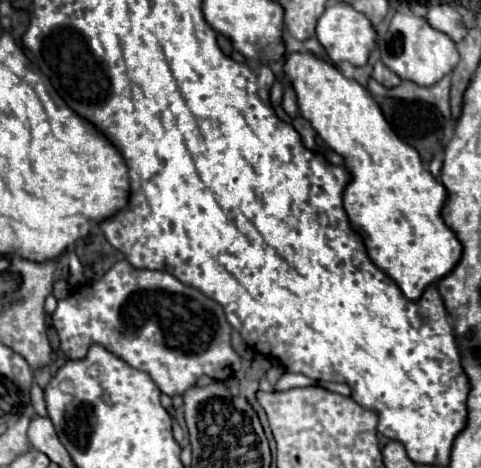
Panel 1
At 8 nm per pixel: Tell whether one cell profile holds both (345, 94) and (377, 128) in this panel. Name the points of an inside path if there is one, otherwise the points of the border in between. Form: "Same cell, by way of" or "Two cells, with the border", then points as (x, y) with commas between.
Same cell, by way of (354, 104), (361, 119)

